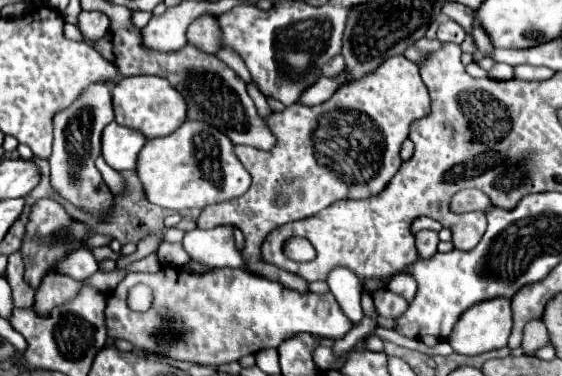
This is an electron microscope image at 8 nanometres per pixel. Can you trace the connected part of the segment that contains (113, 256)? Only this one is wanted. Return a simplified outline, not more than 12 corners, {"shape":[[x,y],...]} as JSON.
{"shape":[[108,246],[94,248],[97,262],[105,259],[118,261],[122,253],[115,253]]}

